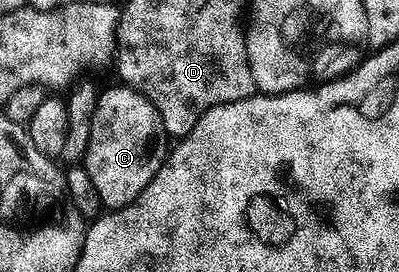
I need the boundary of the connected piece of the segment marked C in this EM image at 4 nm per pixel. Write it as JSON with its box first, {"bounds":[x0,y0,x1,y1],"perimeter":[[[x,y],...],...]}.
{"bounds":[80,87,168,210],"perimeter":[[[103,87],[99,91],[98,105],[92,114],[92,134],[88,134],[88,150],[80,161],[106,210],[132,203],[144,186],[152,182],[168,151],[166,127],[156,106],[132,87],[117,87]]]}

